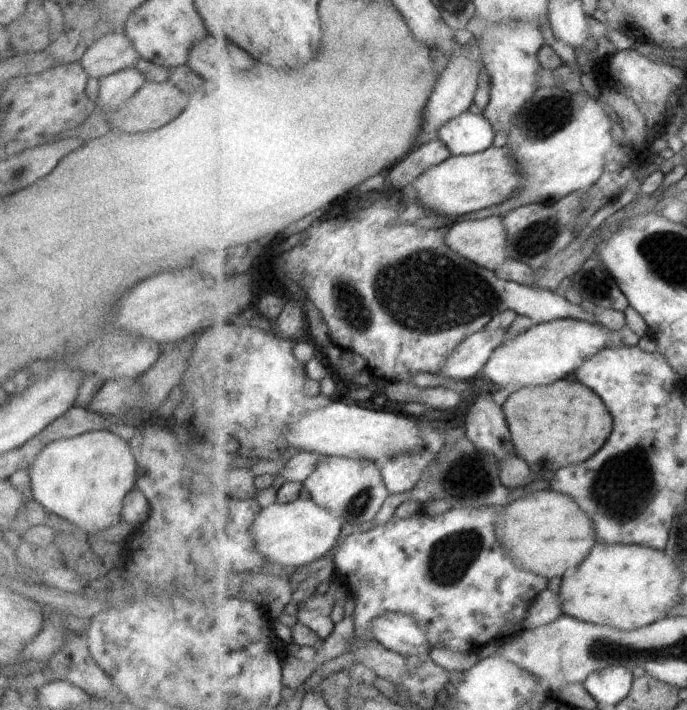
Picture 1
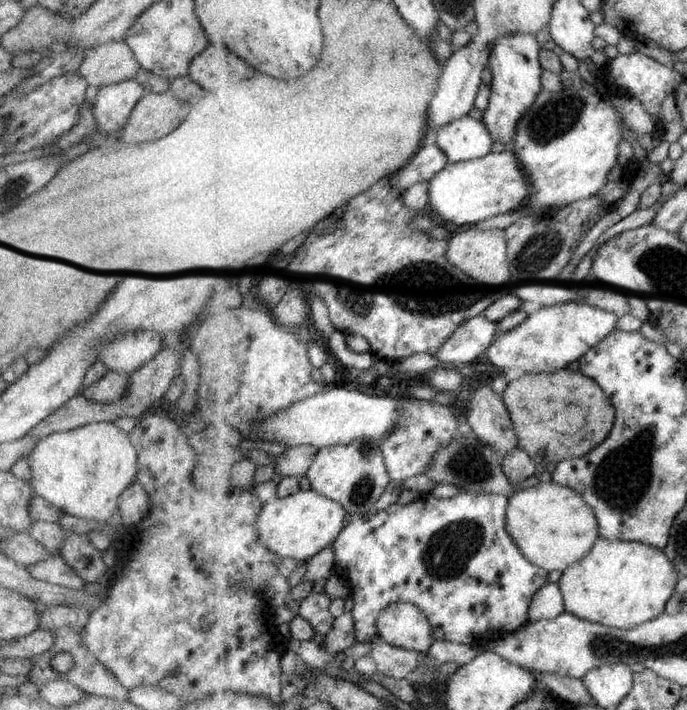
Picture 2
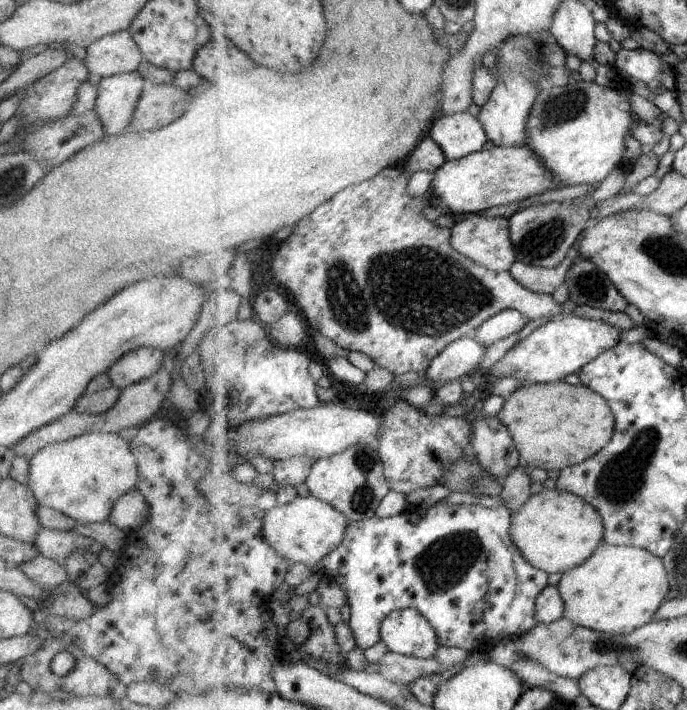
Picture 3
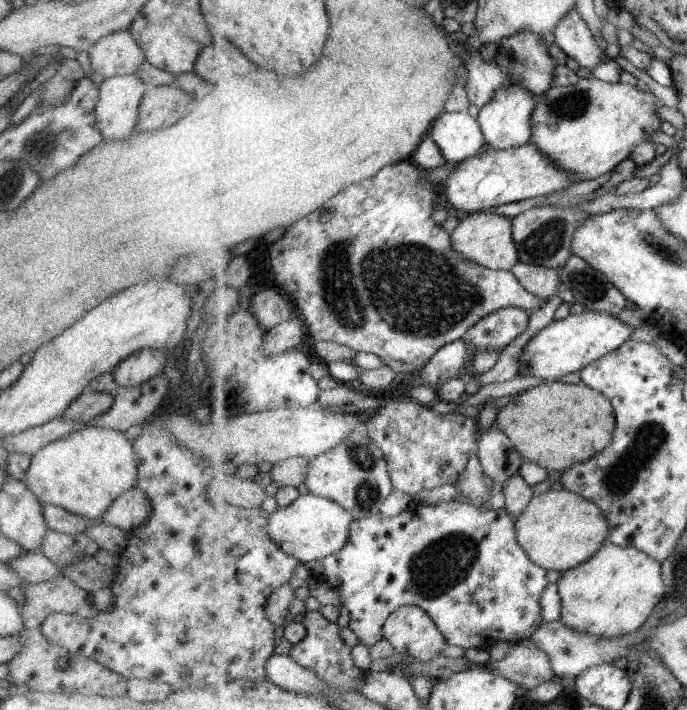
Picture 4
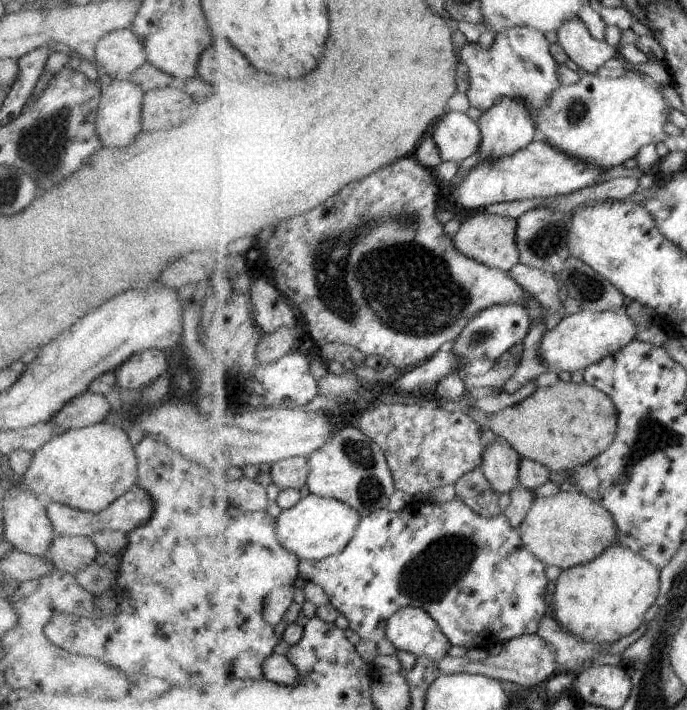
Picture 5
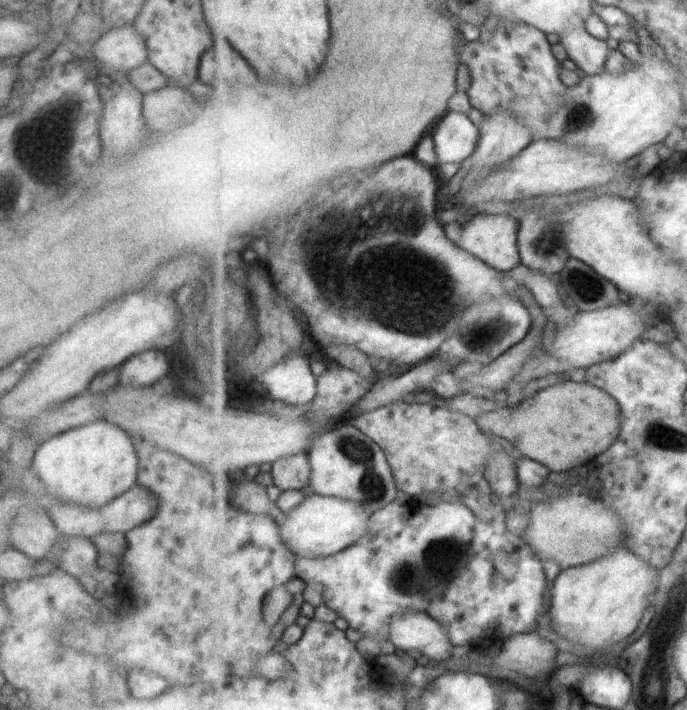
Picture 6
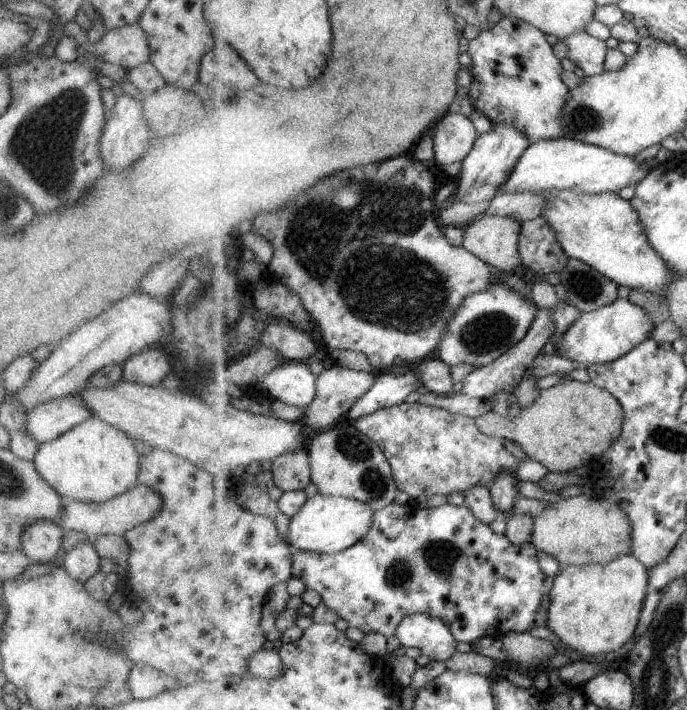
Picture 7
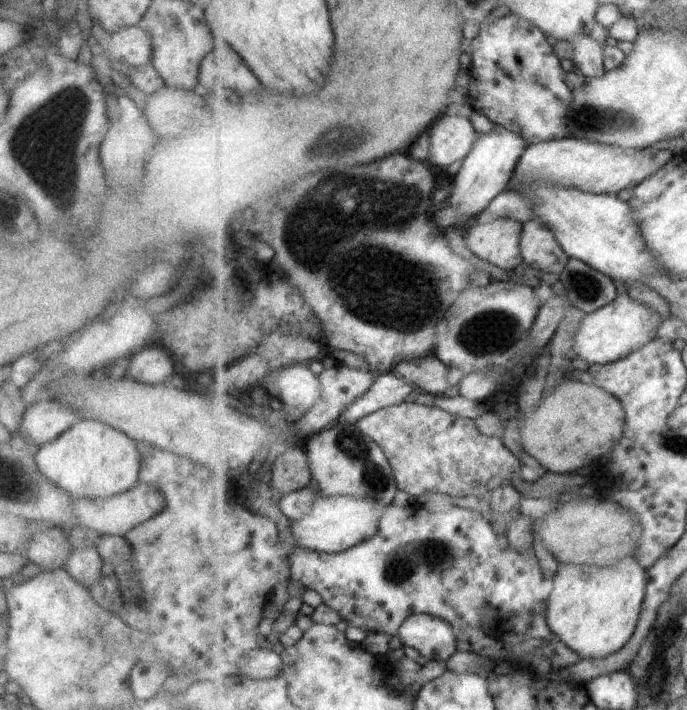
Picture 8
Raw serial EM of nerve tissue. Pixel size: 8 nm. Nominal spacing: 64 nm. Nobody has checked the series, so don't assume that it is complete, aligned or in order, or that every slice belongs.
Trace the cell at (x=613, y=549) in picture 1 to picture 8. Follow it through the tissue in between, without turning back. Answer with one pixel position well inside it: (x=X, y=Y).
(x=594, y=611)

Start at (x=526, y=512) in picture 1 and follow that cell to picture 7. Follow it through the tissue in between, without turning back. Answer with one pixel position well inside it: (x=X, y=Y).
(x=579, y=531)

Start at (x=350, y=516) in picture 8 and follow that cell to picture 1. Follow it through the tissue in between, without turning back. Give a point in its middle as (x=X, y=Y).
(x=295, y=534)

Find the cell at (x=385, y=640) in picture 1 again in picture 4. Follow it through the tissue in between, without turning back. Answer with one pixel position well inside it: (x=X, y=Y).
(x=412, y=633)

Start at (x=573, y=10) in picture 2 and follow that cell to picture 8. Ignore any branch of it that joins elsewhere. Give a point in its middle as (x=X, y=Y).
(x=589, y=56)

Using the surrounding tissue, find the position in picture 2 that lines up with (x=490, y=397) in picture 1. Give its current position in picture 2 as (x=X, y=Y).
(x=492, y=383)

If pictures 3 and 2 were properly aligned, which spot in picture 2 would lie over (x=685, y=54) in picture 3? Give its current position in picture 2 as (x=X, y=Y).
(x=684, y=59)

